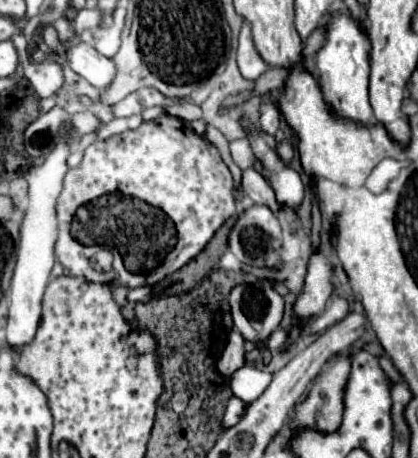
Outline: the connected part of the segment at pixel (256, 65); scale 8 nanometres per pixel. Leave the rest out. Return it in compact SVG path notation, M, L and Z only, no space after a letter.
M244 21L242 29L240 29L240 37L238 37L238 67L240 67L240 73L252 81L256 81L268 69L268 65L262 61L262 57L258 55L256 47L252 43L252 33L250 33L248 21Z

